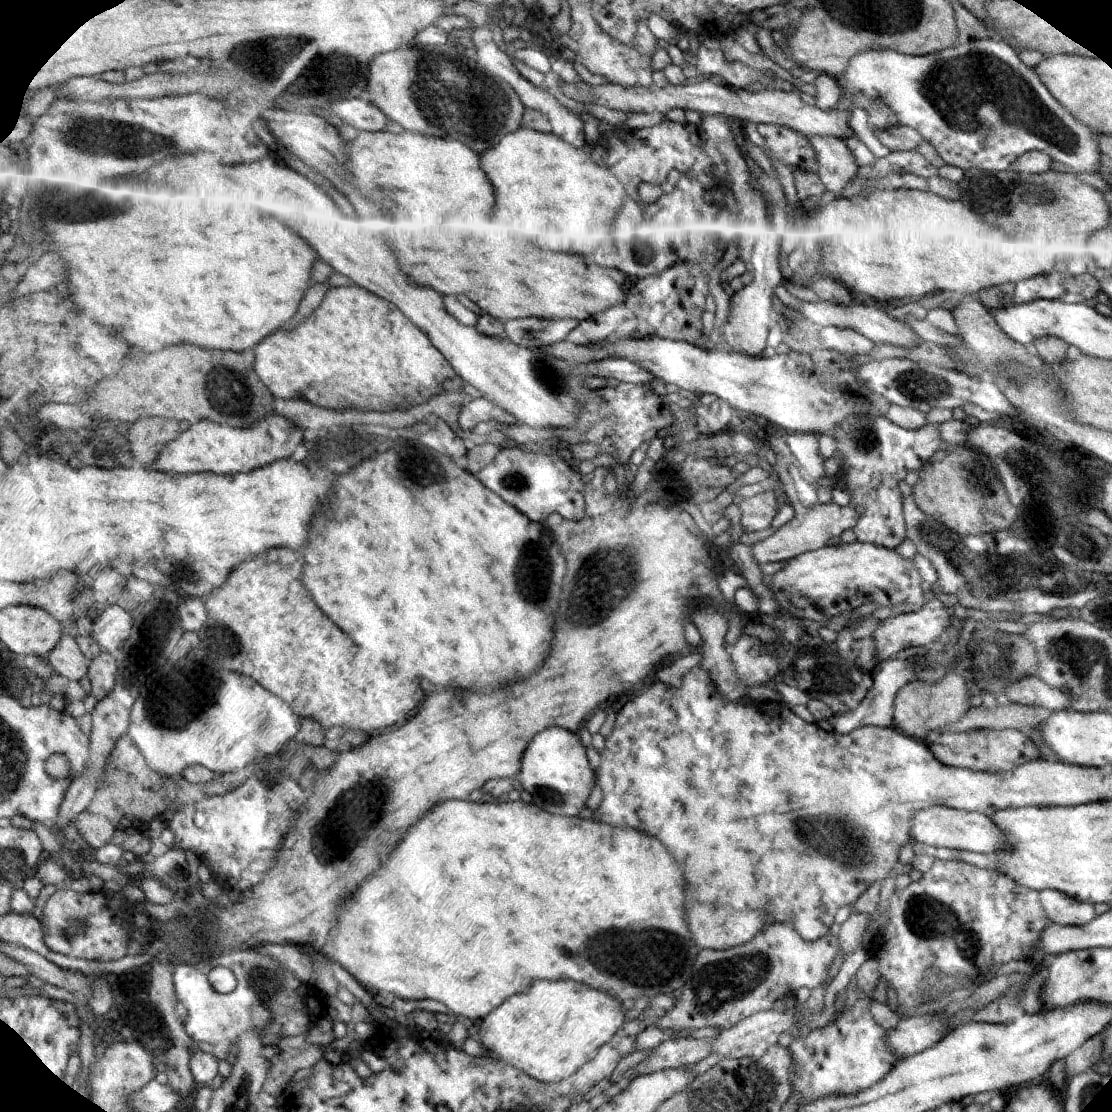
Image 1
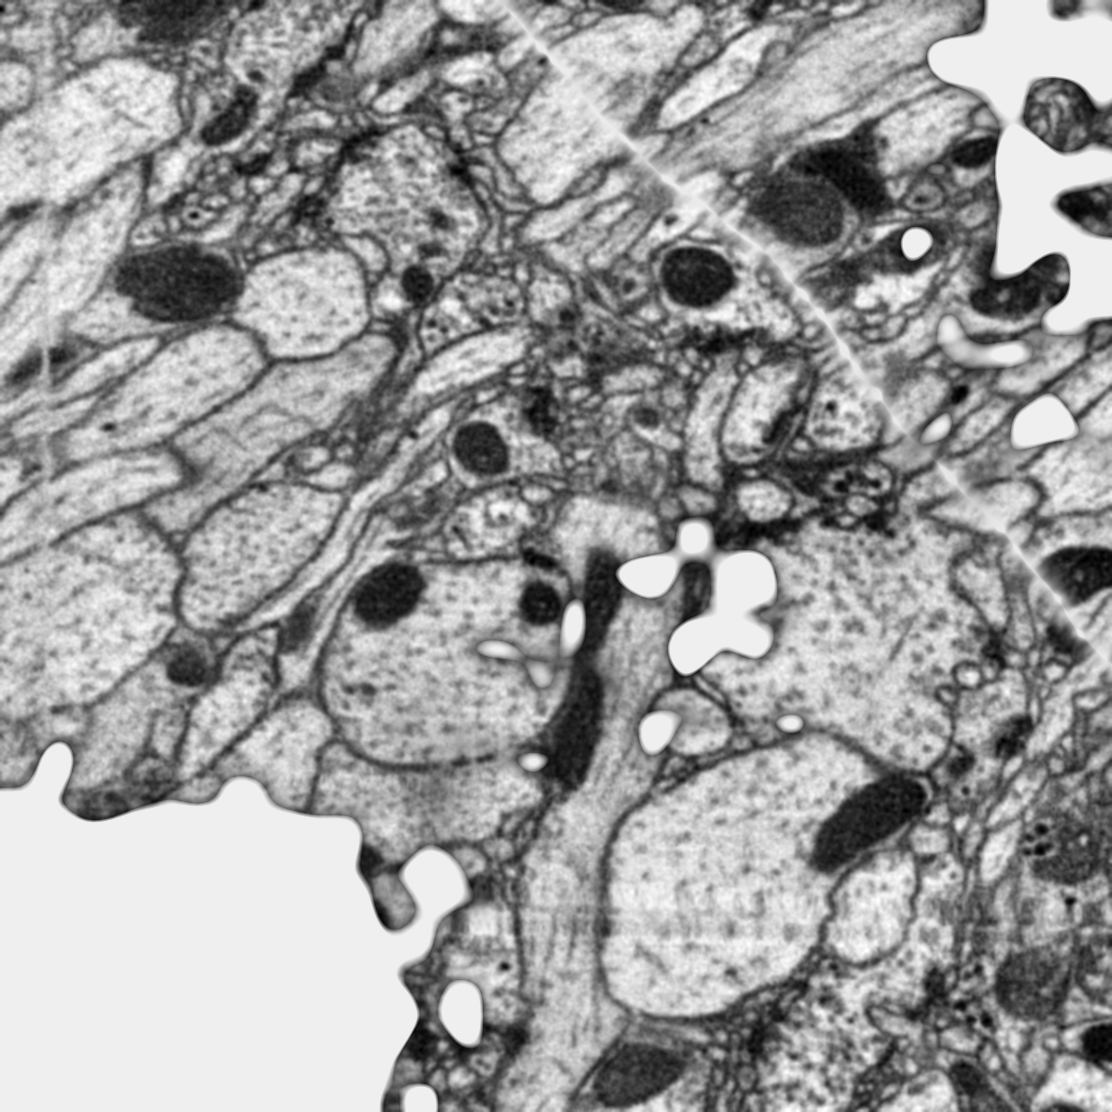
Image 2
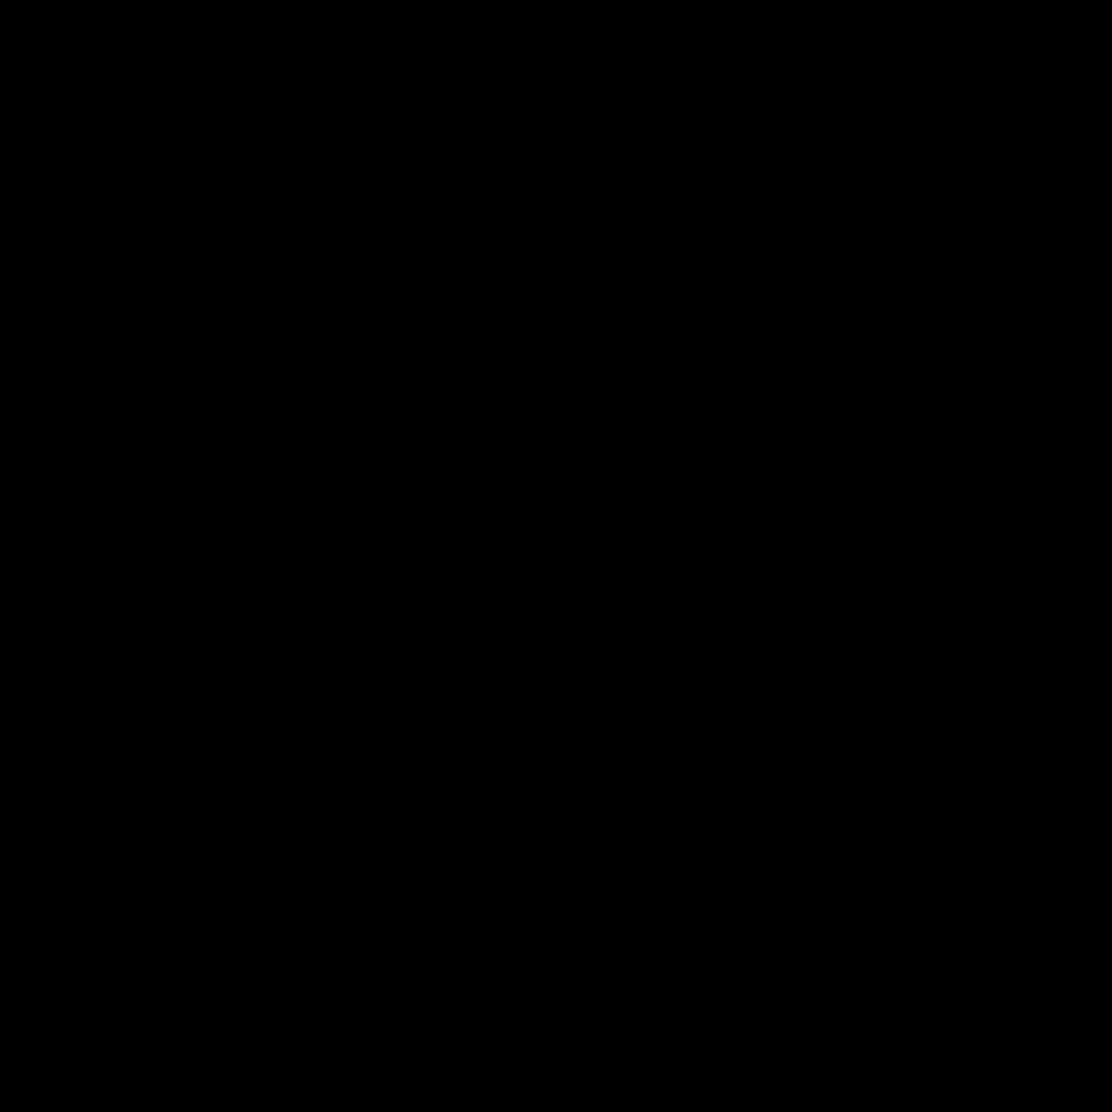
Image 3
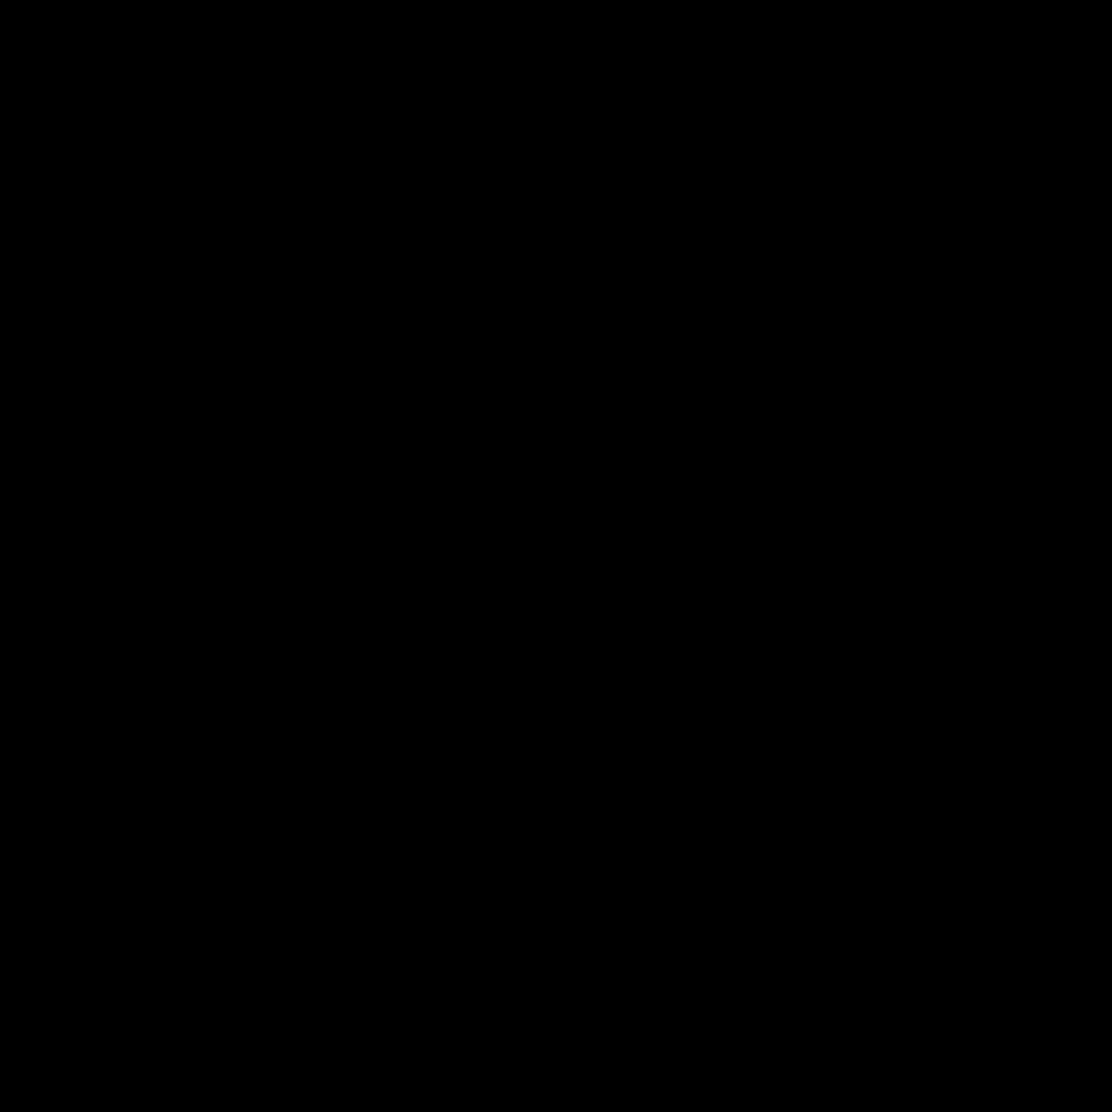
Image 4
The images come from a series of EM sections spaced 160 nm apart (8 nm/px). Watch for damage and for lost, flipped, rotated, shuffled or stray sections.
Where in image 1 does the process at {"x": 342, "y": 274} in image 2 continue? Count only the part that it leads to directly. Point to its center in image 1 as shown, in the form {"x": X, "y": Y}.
{"x": 553, "y": 199}

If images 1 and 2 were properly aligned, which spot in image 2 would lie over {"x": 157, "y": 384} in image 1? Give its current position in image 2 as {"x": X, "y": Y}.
{"x": 142, "y": 702}

